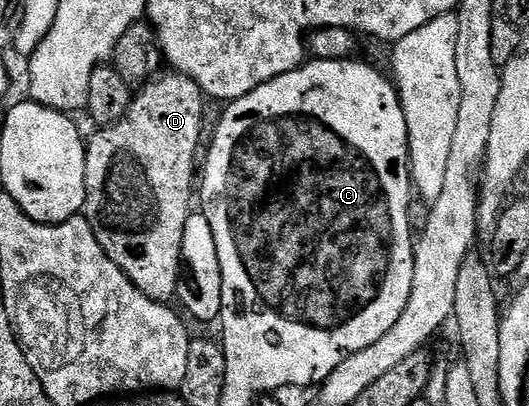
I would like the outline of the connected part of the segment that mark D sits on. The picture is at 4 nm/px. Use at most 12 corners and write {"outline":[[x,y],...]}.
{"outline":[[136,91],[85,147],[85,209],[131,284],[172,303],[206,99]]}

